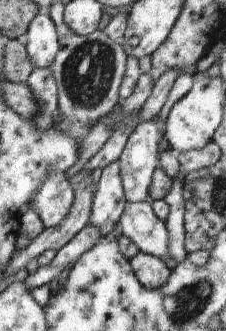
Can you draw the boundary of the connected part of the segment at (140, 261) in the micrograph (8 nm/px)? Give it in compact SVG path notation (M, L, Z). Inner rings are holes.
M138 252L130 262L135 276L149 290L162 287L170 277L171 269L166 266L164 259L152 254Z

